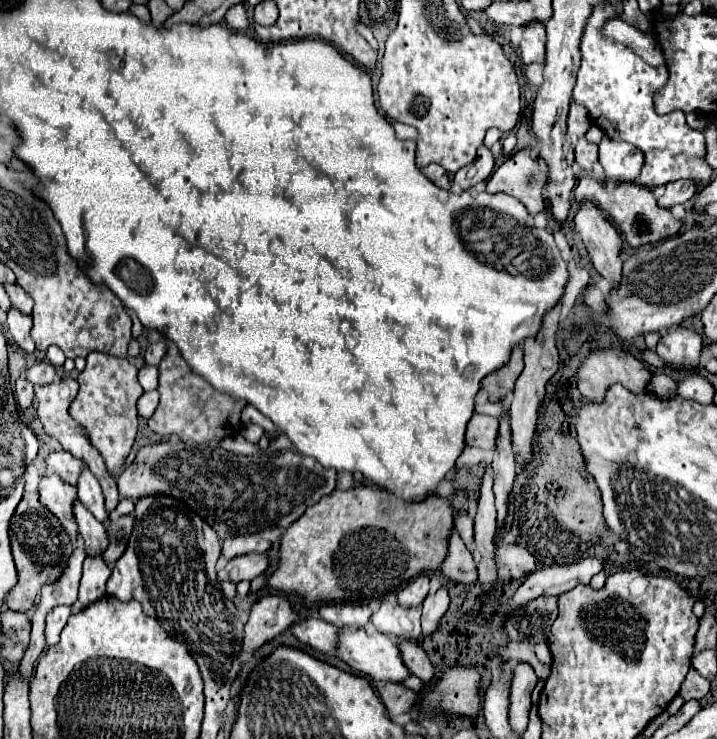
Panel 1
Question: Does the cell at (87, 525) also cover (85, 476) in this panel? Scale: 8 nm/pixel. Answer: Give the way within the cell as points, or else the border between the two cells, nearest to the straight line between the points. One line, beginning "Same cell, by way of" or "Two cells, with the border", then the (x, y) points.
Two cells, with the border (77, 496), (84, 505), (88, 506), (92, 515), (106, 525)

